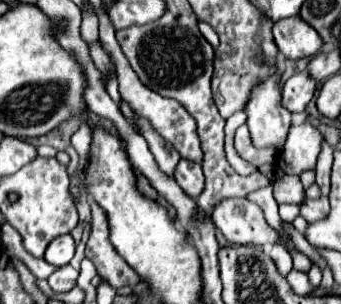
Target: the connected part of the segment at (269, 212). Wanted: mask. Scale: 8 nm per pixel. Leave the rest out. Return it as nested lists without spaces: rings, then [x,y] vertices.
[[[269,184],[269,186],[257,190],[255,194],[249,194],[247,198],[253,200],[255,204],[259,204],[263,208],[267,224],[273,226],[277,232],[281,232],[281,218],[277,214],[277,202],[273,198],[273,186]]]

